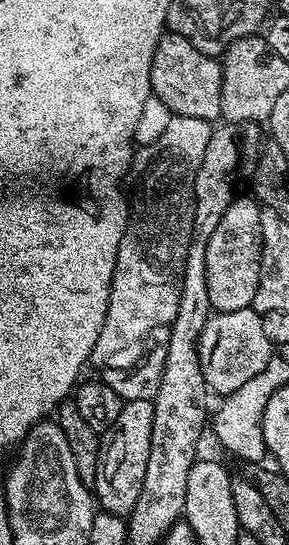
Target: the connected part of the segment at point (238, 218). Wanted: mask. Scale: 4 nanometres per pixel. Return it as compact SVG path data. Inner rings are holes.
M248 194L249 196L242 195L233 198L231 205L226 209L226 213L222 213L222 219L218 221L218 227L214 229L214 233L206 245L206 289L213 312L251 307L254 301L254 293L258 293L260 254L264 248L260 234L262 207L251 194Z

